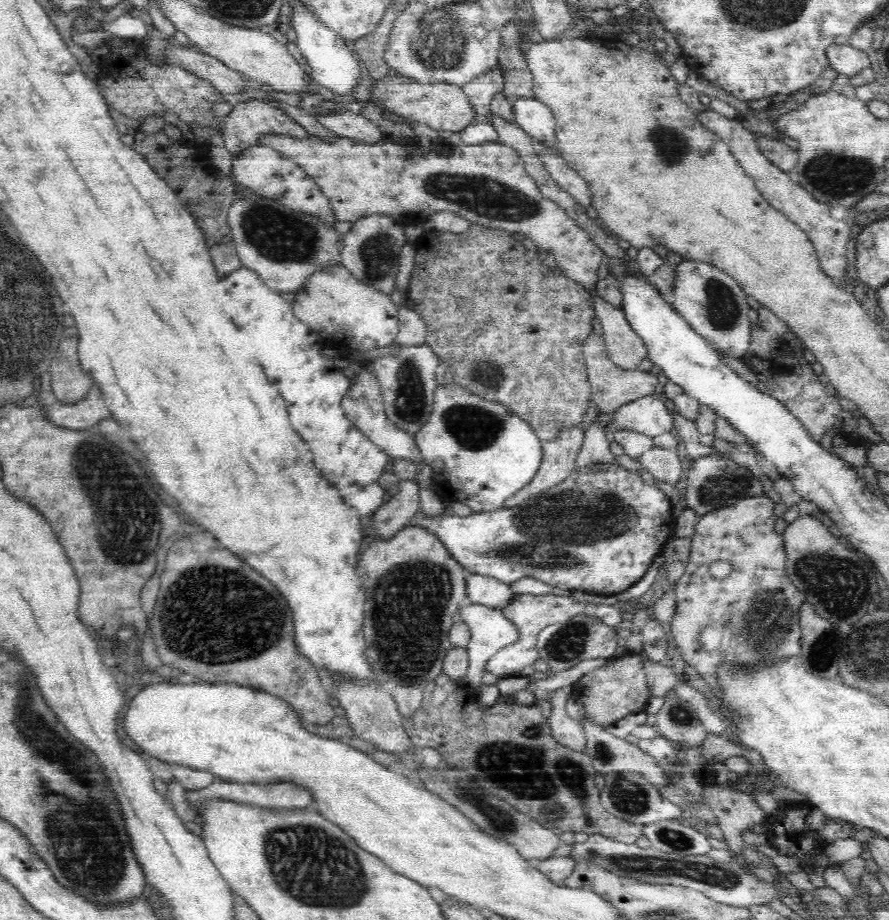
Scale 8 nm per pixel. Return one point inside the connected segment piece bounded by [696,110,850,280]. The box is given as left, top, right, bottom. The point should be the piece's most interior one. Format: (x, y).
(829, 237)

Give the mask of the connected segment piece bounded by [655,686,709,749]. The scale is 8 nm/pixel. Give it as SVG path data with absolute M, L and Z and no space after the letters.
M674 686L666 696L665 703L655 714L655 725L660 728L661 736L688 748L699 748L709 732L704 728L698 714L687 700L680 700L675 695Z

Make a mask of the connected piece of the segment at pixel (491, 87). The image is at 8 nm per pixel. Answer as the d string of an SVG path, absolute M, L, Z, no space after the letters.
M500 66L480 74L463 86L463 91L468 95L472 108L478 116L489 116L490 106L494 94L504 88L504 77Z

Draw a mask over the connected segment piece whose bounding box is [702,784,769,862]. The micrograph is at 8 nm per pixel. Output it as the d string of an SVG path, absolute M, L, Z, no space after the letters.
M706 784L702 796L702 800L708 800L707 804L715 814L723 838L736 855L735 861L742 862L742 850L746 846L742 832L747 832L756 824L763 824L769 815L761 807L758 808L748 794L740 794L736 790L720 790Z

